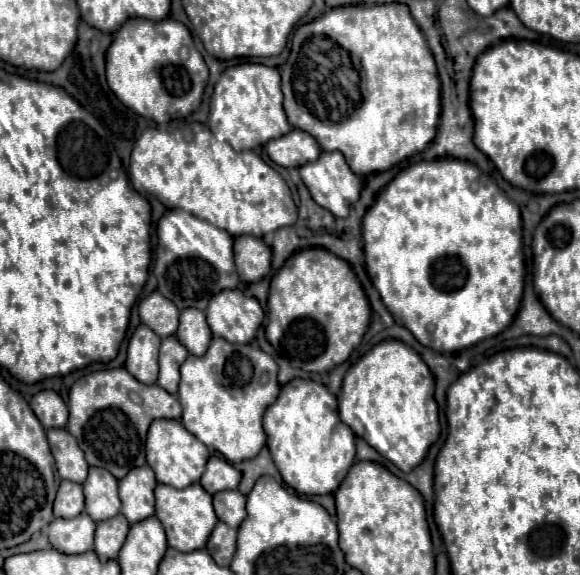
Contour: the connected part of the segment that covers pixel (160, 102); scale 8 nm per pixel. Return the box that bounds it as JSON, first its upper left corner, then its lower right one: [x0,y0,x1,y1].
[106,19,208,123]

